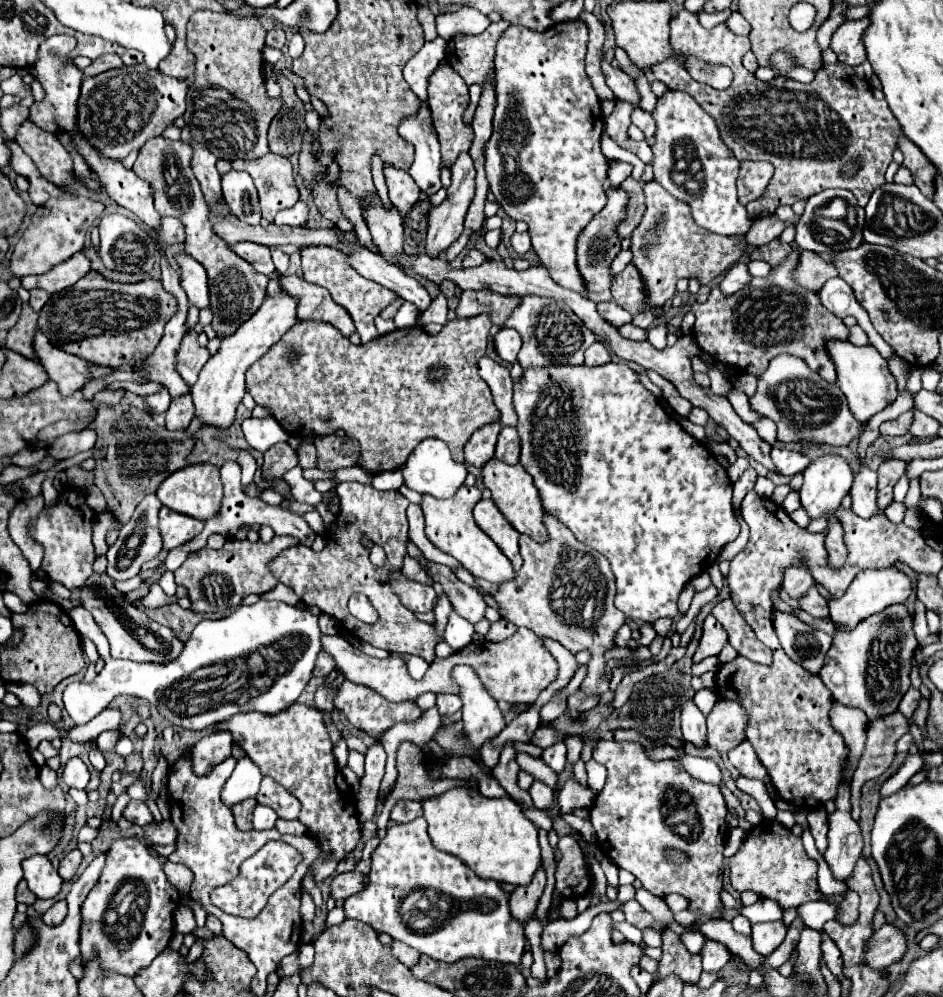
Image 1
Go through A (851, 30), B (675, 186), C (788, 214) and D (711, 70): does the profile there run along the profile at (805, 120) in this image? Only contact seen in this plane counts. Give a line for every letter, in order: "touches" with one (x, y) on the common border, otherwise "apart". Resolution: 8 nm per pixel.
A: touches (846, 63)
B: touches (711, 117)
C: touches (782, 205)
D: touches (711, 63)

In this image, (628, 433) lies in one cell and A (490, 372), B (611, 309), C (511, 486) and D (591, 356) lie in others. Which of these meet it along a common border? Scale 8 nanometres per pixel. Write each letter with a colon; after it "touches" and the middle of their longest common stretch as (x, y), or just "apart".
A: touches (513, 404)
B: apart
C: touches (533, 485)
D: touches (596, 365)

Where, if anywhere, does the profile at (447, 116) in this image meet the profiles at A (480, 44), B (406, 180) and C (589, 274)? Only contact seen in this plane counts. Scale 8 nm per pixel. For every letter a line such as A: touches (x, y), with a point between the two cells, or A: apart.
A: touches (456, 73)
B: apart
C: apart

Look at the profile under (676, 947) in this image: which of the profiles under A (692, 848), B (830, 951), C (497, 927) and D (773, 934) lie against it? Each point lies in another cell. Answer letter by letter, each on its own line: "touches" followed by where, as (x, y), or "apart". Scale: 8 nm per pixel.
A: apart
B: apart
C: apart
D: apart

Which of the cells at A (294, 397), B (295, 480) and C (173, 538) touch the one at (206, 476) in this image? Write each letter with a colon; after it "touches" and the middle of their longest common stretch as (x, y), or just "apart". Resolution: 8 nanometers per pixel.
A: apart
B: apart
C: touches (183, 514)

